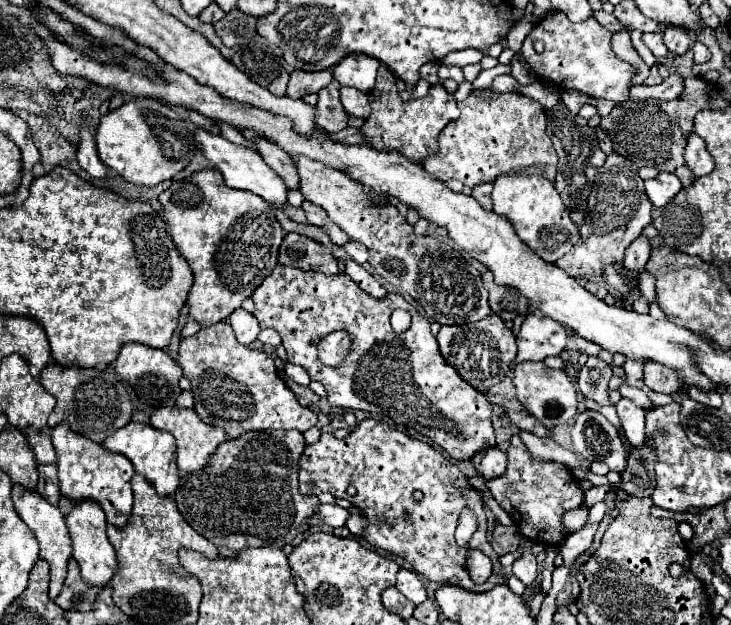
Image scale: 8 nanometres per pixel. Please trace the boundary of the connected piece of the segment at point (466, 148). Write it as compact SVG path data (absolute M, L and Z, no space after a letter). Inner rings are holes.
M472 90L466 100L458 102L458 108L462 110L460 118L450 122L438 136L438 152L432 158L422 160L422 166L435 178L442 181L458 178L464 186L472 188L472 186L482 184L482 182L494 182L500 174L508 174L508 172L512 172L512 174L538 172L554 182L556 150L552 146L552 140L546 134L546 114L536 100L522 96L522 94L516 94L516 92L500 94L494 90Z

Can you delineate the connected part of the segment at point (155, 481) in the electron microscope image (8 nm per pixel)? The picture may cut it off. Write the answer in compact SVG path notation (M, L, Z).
M130 422L128 426L116 430L116 434L112 434L112 438L106 438L104 448L110 452L124 454L132 462L134 470L156 488L156 494L170 496L176 490L180 476L178 476L178 466L176 466L176 444L174 444L172 434L156 430L150 424Z

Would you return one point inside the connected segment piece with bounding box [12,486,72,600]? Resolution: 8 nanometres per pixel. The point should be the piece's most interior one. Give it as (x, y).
(46, 522)

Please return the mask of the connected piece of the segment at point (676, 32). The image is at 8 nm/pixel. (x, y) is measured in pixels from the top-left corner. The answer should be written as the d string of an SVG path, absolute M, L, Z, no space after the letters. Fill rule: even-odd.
M670 24L668 28L664 28L664 44L676 56L684 54L688 50L690 42L692 42L692 38L690 38L690 34L688 34L688 30L684 26Z

